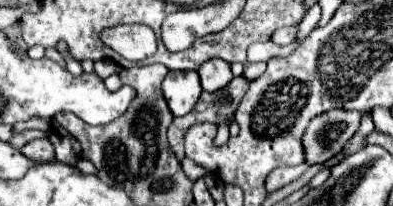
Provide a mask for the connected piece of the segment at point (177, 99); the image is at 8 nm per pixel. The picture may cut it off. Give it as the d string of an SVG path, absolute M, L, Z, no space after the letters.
M171 70L163 80L163 96L173 116L185 116L197 104L203 88L195 70Z

